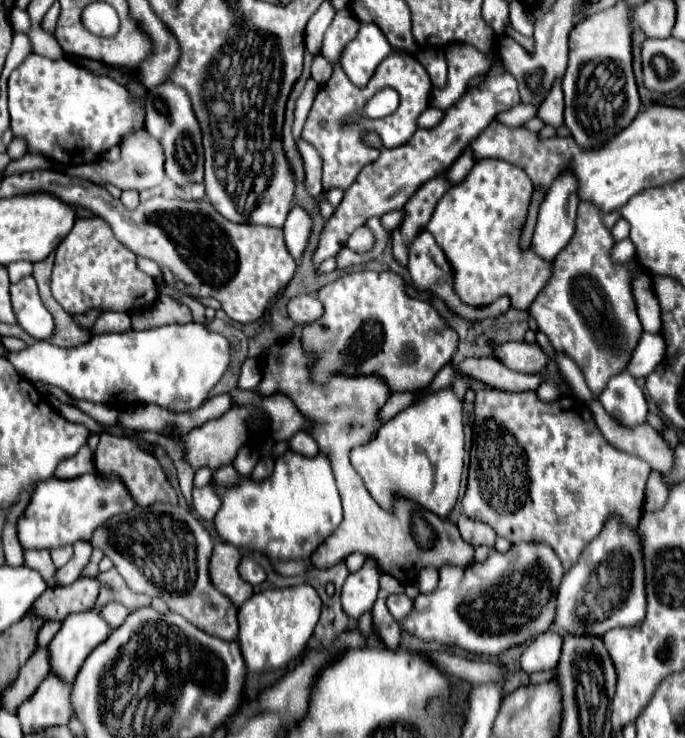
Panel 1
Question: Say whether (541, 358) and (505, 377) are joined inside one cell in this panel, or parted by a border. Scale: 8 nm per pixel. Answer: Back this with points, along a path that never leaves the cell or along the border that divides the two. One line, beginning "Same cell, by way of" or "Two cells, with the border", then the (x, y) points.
Two cells, with the border (493, 354), (496, 356), (496, 359), (501, 360), (511, 370), (527, 374), (544, 373)

